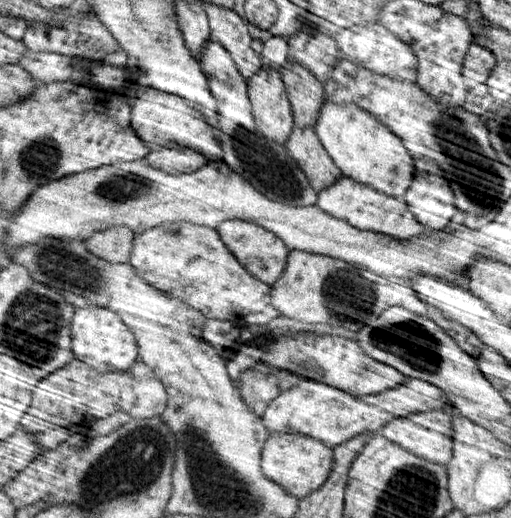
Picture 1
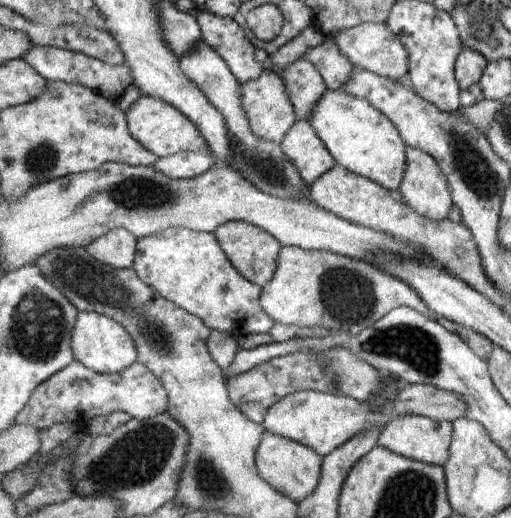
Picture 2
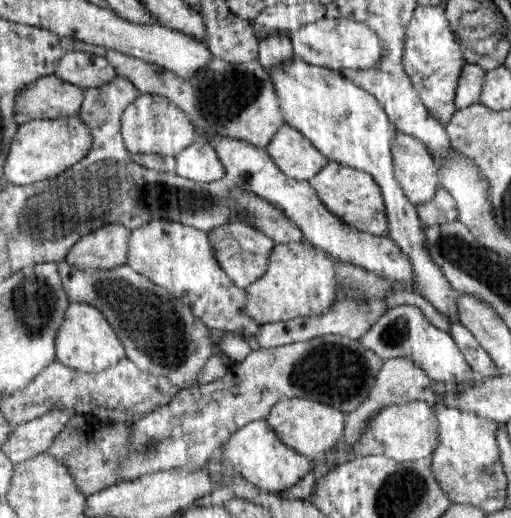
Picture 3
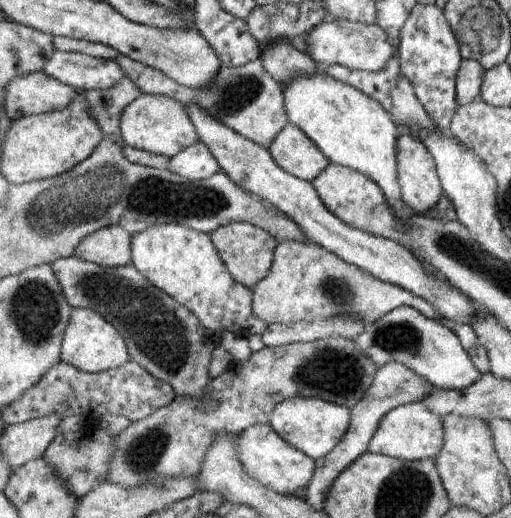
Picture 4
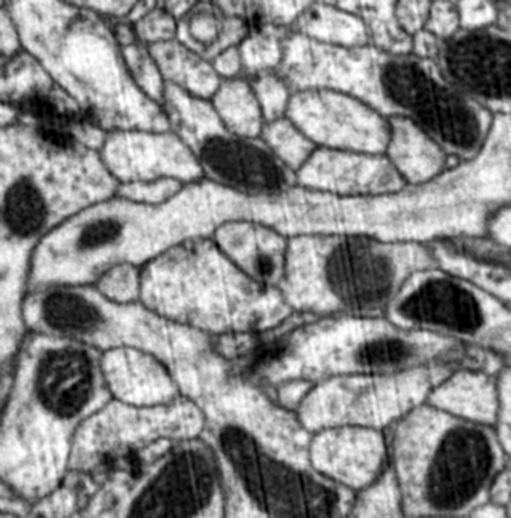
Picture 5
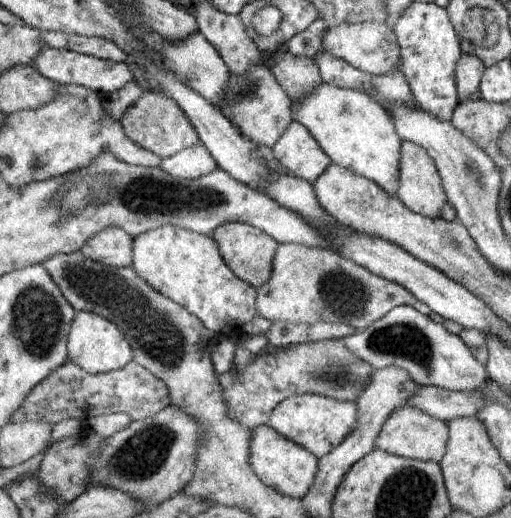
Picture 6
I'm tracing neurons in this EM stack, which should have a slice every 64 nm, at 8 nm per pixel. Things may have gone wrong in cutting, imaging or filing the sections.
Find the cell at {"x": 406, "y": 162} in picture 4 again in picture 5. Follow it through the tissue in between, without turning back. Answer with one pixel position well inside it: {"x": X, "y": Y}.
{"x": 419, "y": 159}

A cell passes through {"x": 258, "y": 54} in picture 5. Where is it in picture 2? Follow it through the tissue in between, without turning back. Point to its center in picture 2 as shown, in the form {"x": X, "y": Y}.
{"x": 337, "y": 70}

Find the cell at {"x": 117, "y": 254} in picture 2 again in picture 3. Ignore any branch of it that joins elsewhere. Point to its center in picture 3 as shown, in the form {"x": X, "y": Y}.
{"x": 107, "y": 249}

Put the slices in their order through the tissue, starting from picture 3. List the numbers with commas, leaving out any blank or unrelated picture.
3, 4, 6, 2, 1, 5

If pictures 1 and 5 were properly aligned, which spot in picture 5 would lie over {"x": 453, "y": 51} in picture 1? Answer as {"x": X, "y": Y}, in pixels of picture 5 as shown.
{"x": 388, "y": 7}

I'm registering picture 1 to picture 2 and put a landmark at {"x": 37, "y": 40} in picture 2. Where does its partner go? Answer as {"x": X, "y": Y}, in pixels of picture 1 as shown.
{"x": 37, "y": 49}

